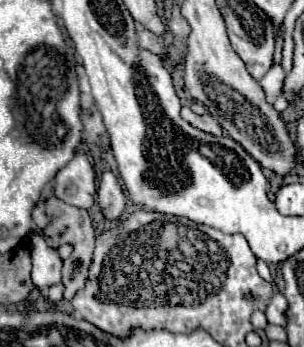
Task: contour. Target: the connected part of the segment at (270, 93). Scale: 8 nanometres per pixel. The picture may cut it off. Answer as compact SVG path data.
M273 62L273 66L267 70L267 74L259 80L259 86L263 88L267 100L273 104L277 100L277 96L281 94L281 86L285 80L285 70L281 66L281 62Z

